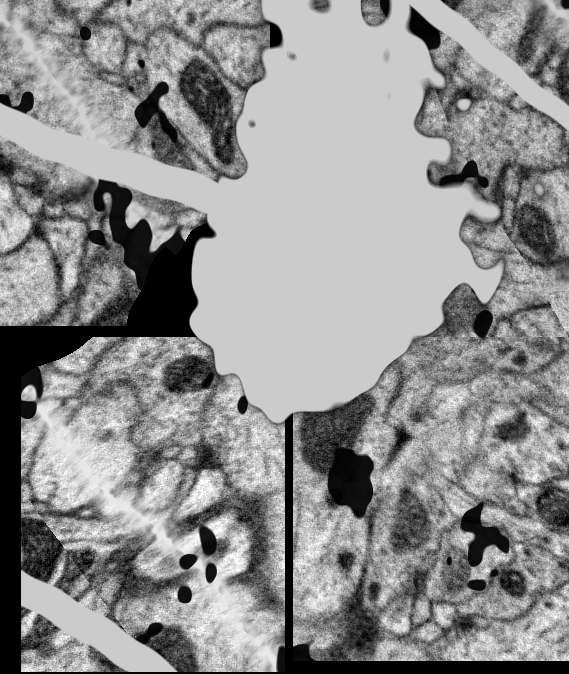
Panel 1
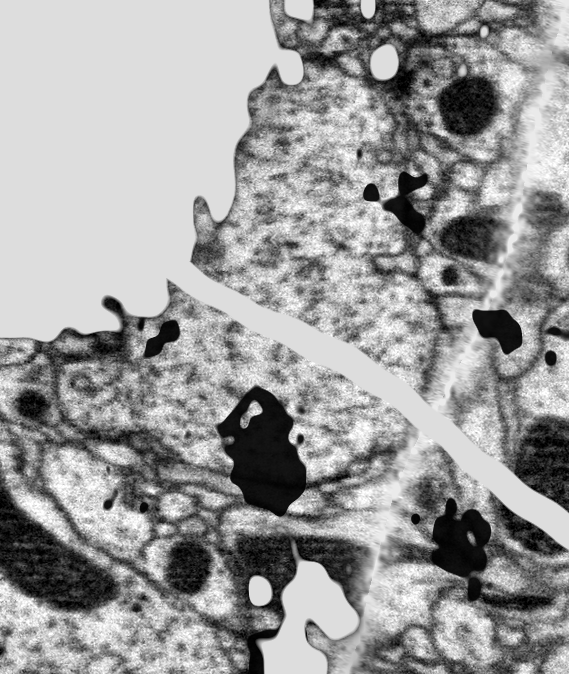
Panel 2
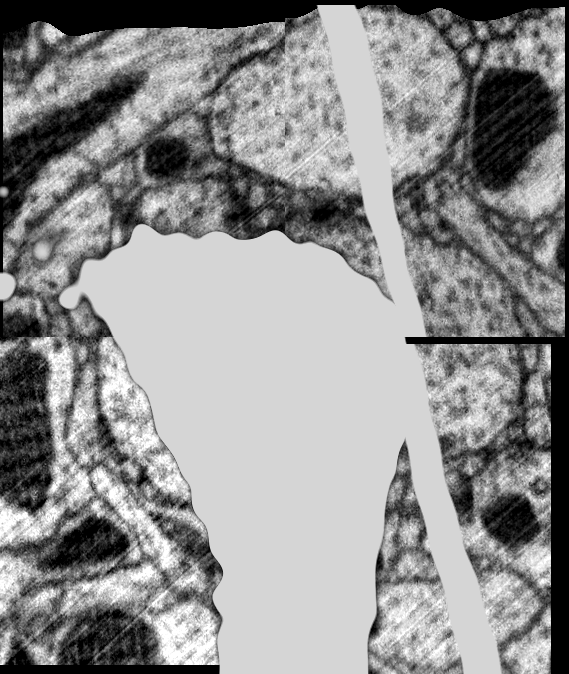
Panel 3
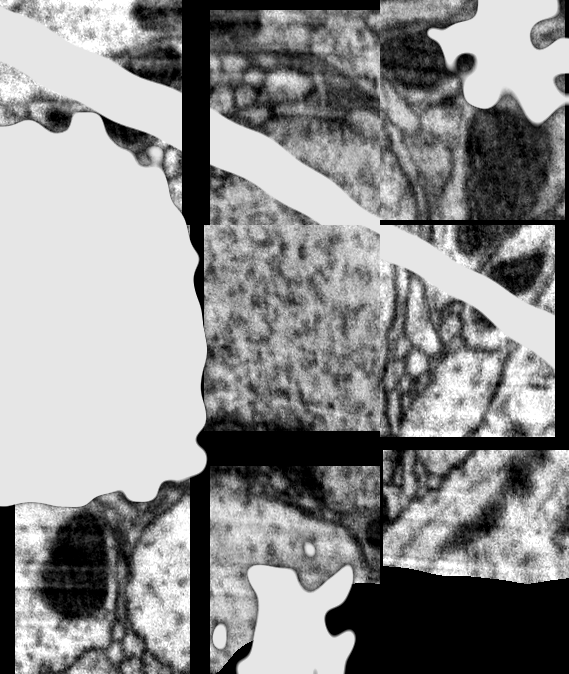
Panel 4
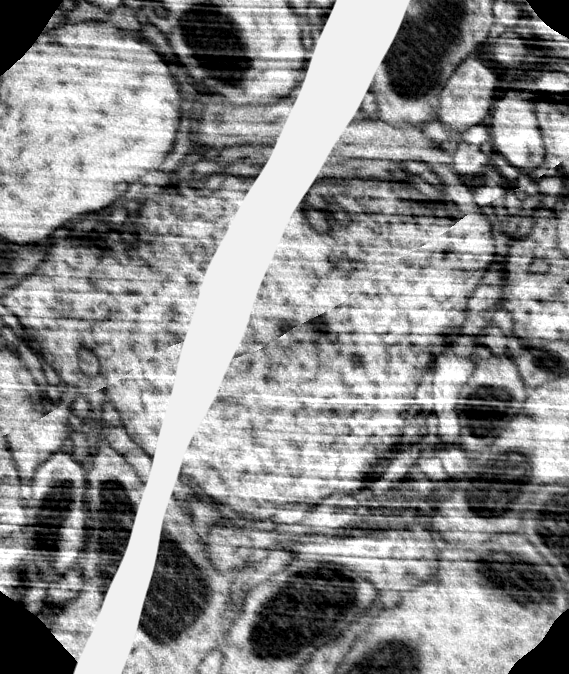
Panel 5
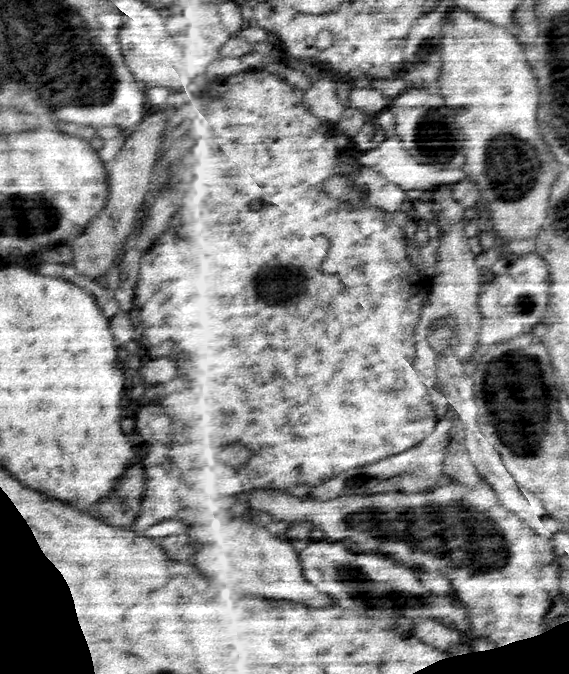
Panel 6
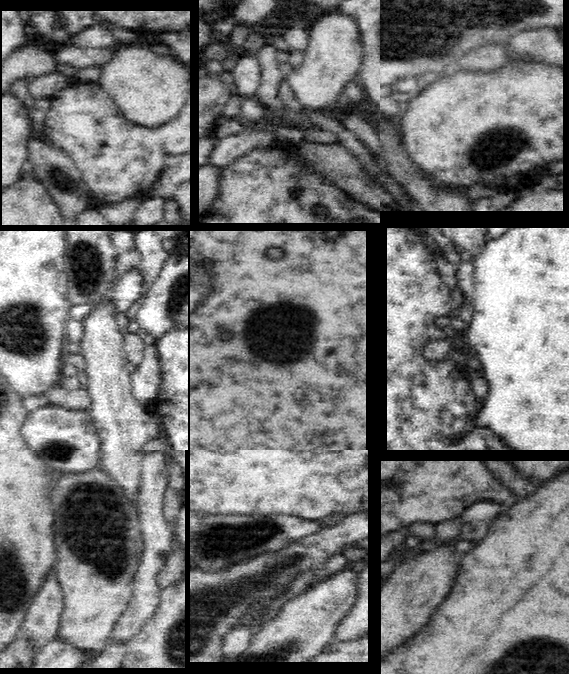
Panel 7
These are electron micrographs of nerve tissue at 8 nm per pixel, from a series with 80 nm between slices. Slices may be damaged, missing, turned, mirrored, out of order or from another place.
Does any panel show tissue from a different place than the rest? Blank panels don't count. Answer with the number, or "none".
1

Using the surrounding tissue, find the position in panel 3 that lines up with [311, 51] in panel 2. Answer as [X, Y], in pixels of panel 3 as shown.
[536, 359]

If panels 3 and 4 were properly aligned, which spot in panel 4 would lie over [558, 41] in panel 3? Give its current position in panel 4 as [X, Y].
[29, 656]

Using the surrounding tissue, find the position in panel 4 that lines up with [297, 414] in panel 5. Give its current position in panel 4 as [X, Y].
[308, 234]

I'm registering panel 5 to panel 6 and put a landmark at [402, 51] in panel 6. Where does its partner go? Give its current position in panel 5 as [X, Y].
[553, 341]

